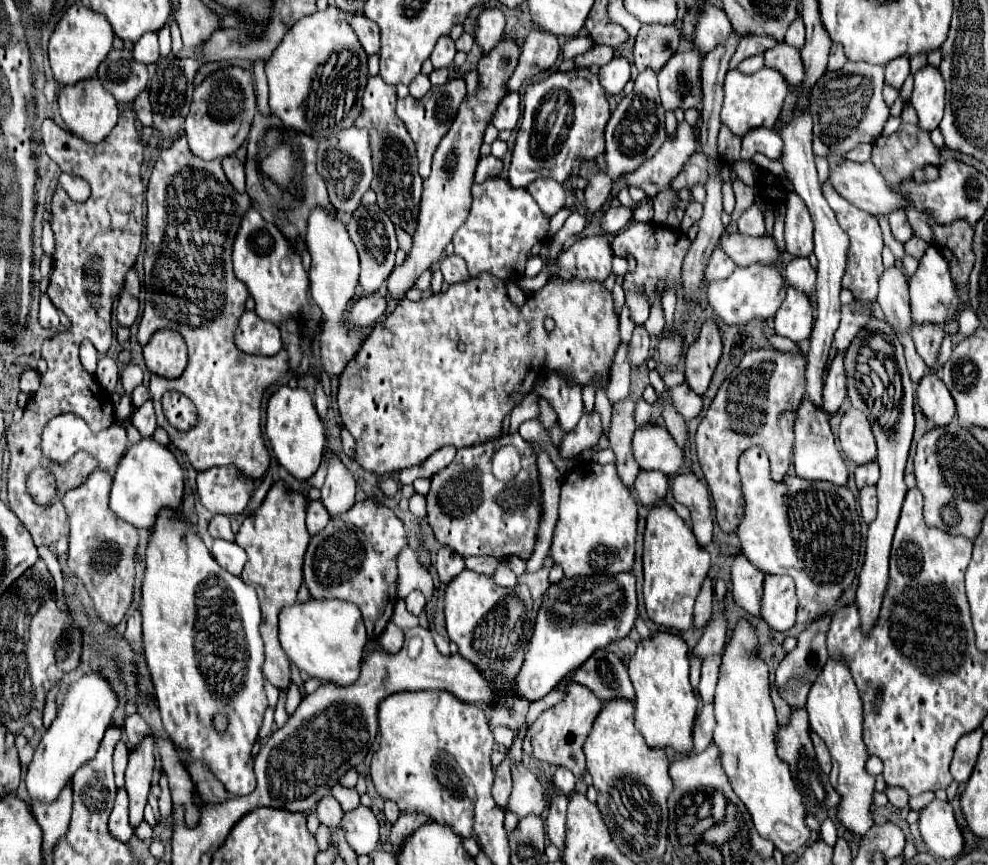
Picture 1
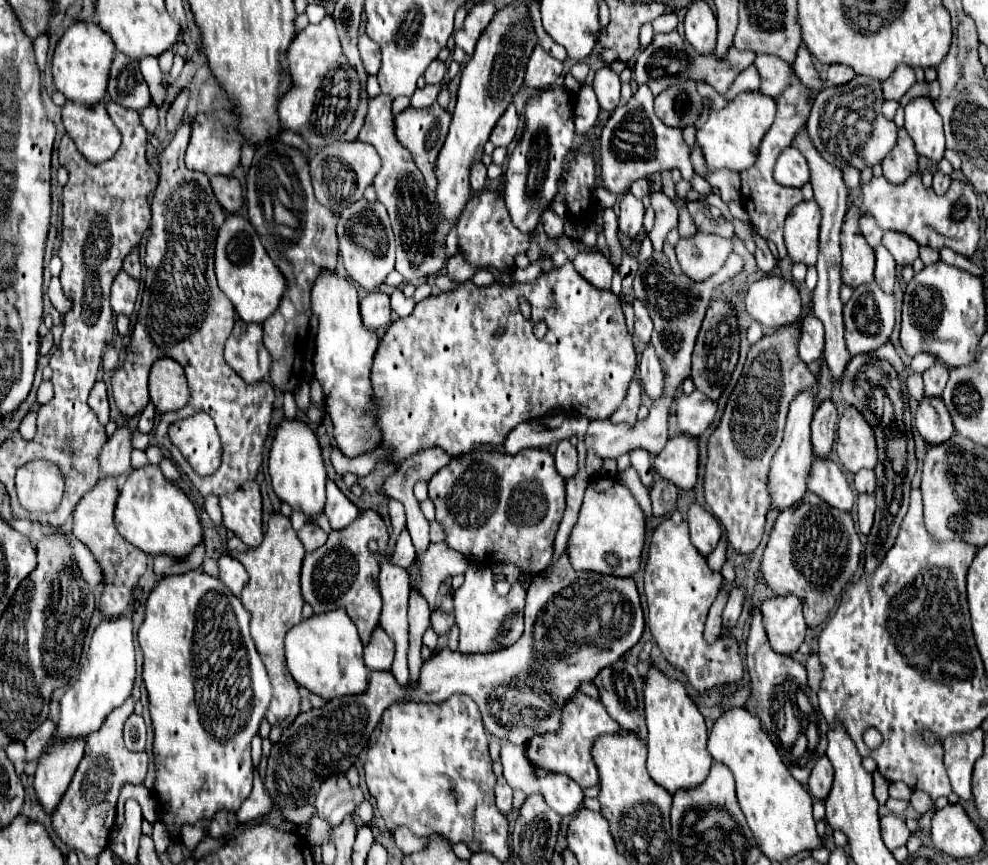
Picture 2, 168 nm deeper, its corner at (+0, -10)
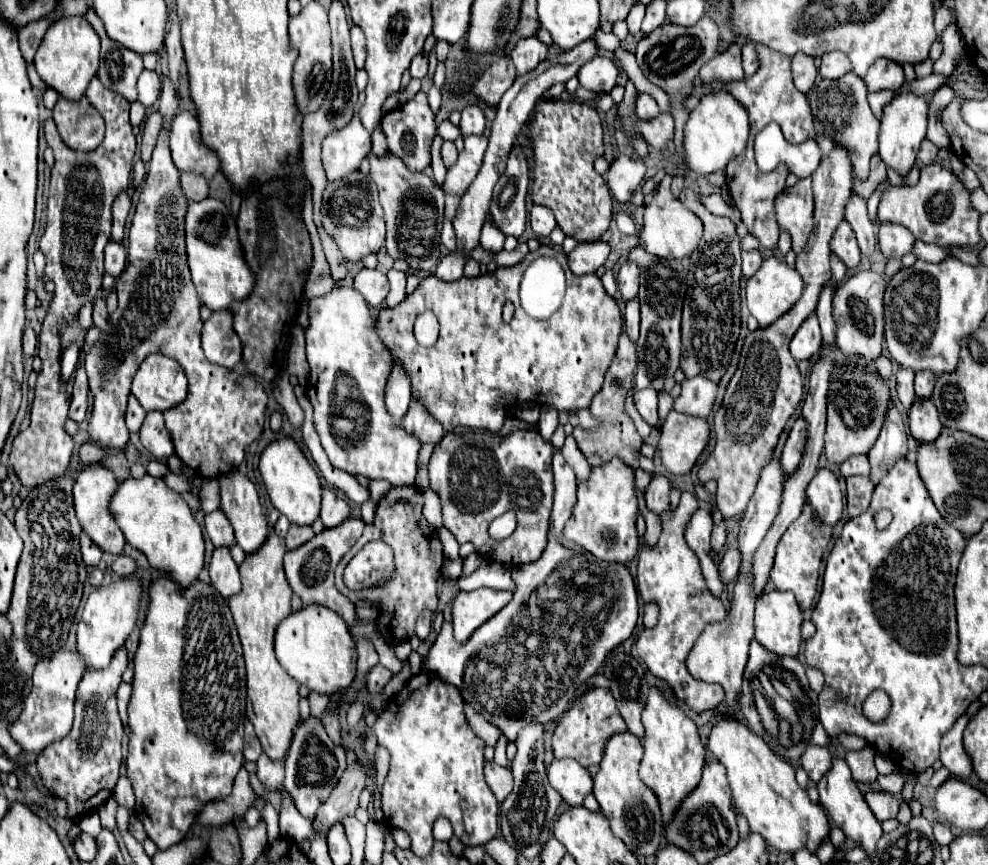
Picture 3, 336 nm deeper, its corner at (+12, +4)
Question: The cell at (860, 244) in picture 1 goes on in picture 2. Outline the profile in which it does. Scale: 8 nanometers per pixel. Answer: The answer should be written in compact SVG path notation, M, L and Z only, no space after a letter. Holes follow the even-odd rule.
M850 207L842 225L842 283L852 289L874 281L874 249L858 231L860 209Z

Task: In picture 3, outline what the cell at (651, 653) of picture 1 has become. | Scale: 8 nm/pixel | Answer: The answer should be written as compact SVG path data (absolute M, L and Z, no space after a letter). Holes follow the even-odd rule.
M650 687L648 701L642 711L642 725L644 725L644 755L640 763L640 777L642 781L656 793L662 809L664 821L670 821L682 799L698 785L706 747L702 745L696 723L684 713L682 707L678 707L674 701L668 699L668 695L660 687Z

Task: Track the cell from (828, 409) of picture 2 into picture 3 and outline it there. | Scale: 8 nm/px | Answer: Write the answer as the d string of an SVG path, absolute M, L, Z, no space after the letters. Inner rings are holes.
M800 415L786 439L786 445L782 449L782 467L786 471L786 475L792 475L794 469L798 467L800 459L802 459L802 451L806 445L806 421Z

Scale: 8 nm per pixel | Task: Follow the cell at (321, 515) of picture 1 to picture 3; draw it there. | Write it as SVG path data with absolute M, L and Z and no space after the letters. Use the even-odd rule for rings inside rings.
M290 525L288 535L286 535L286 547L288 549L296 549L300 545L304 545L310 537L314 535L314 531L308 525Z

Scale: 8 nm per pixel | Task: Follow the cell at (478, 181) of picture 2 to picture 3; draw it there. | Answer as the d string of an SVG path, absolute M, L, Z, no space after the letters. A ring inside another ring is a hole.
M444 141L444 145L442 145L442 159L444 159L446 167L452 167L456 163L458 149L456 149L456 145L452 141Z

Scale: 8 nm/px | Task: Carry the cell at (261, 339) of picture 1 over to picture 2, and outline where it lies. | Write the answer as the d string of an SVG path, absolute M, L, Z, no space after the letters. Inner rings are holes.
M236 321L230 339L224 345L224 361L246 383L268 377L270 355L262 343L262 329L258 323Z

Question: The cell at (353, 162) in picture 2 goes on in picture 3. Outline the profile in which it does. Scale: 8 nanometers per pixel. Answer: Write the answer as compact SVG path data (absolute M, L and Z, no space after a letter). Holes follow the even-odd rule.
M354 115L346 127L336 129L322 141L322 165L328 181L338 181L358 171L368 153L372 153L370 133Z

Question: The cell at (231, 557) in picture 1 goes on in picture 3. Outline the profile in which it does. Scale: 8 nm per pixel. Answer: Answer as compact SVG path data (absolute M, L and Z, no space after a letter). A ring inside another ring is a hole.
M218 547L212 553L210 581L220 591L220 595L224 599L228 599L228 597L232 597L234 593L240 591L238 565L236 565L236 561L232 559L232 555L230 555L230 551L226 547Z

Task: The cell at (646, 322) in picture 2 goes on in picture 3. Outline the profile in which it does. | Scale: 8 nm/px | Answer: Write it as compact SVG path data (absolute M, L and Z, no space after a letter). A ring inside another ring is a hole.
M624 261L618 269L616 281L618 281L618 289L624 301L632 301L638 295L638 267L634 263Z

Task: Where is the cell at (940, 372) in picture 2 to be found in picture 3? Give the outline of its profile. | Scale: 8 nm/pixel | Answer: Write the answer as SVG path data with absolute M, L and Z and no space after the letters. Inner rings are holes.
M916 373L916 381L914 381L914 389L916 389L916 397L930 397L932 389L934 389L934 373Z

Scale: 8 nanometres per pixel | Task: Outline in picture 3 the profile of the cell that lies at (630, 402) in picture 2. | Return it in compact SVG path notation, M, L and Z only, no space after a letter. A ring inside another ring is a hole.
M622 333L620 337L620 345L616 351L616 357L610 365L610 369L606 371L606 379L602 385L602 391L594 397L592 401L592 415L602 419L602 427L596 431L582 431L576 427L574 437L578 441L578 447L582 449L582 453L588 457L588 461L596 467L596 465L604 465L606 461L610 461L612 457L620 457L624 459L630 467L638 469L638 459L632 455L634 449L640 449L642 445L642 437L638 435L632 419L626 415L624 411L624 397L628 395L628 391L632 391L632 379L634 379L634 369L636 369L636 347L634 343L628 339L626 333Z

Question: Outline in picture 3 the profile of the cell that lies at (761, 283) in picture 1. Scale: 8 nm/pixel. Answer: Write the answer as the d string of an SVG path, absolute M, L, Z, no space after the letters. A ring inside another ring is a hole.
M770 257L760 267L760 279L758 275L746 279L746 301L750 313L756 317L760 327L772 325L782 313L786 313L802 295L802 277L796 269L788 267L784 261L778 261L776 257Z

